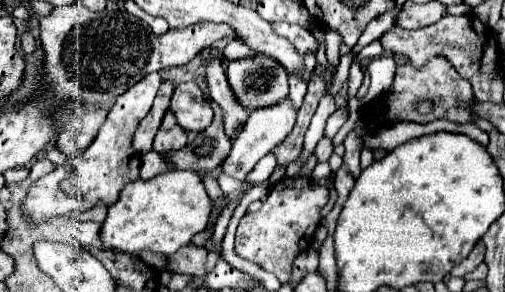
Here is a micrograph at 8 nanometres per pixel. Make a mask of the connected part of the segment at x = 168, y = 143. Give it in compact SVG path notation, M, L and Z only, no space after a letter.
M168 111L154 139L154 151L158 151L160 155L168 155L172 151L180 151L184 145L186 145L186 131L176 123L172 111Z

